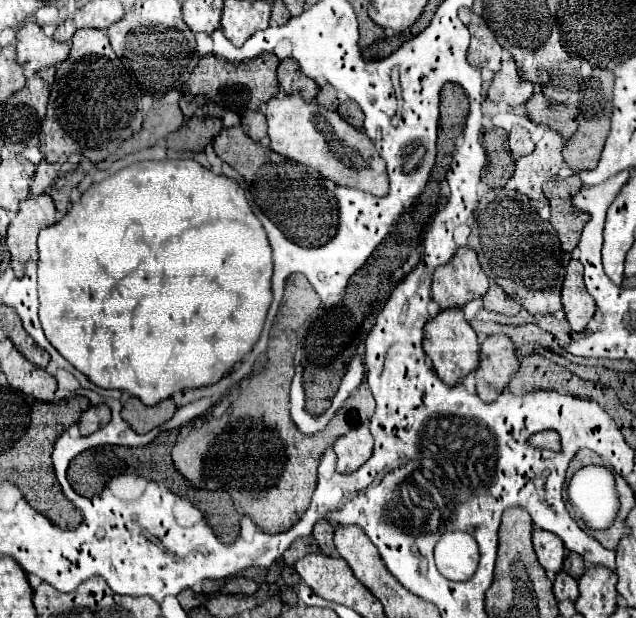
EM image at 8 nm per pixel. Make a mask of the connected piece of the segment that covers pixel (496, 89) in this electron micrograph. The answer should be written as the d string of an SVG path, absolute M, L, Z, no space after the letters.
M506 57L502 61L502 69L494 75L492 85L488 87L488 97L492 101L504 101L512 107L526 103L532 97L534 85L530 81L524 81L514 65L512 57Z

